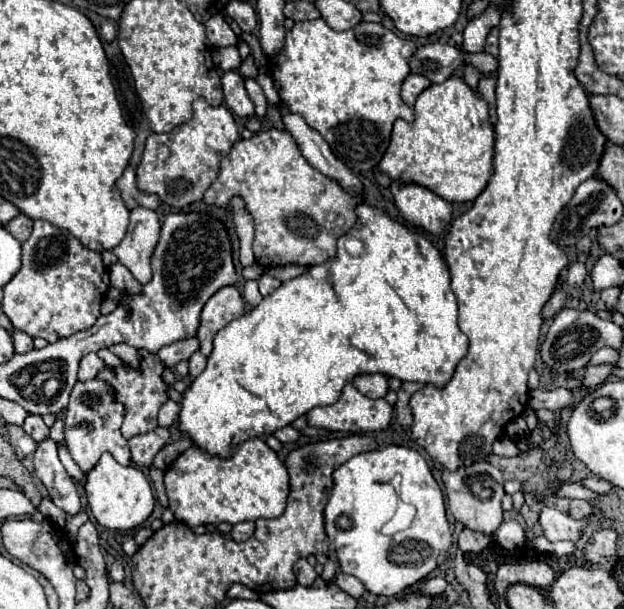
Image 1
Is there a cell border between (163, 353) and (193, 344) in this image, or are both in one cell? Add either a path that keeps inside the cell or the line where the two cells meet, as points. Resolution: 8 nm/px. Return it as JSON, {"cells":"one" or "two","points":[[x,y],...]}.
{"cells":"one","points":[[178,347]]}

